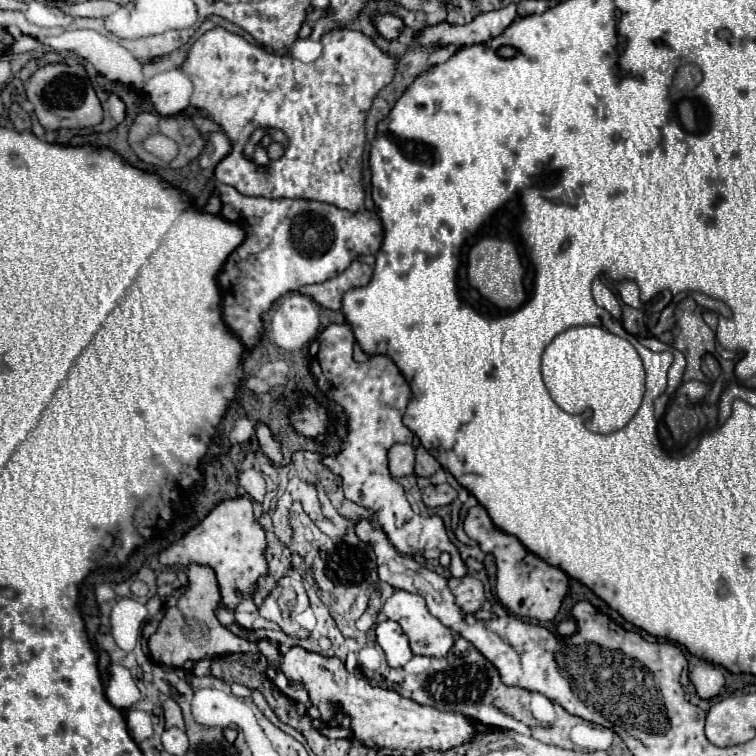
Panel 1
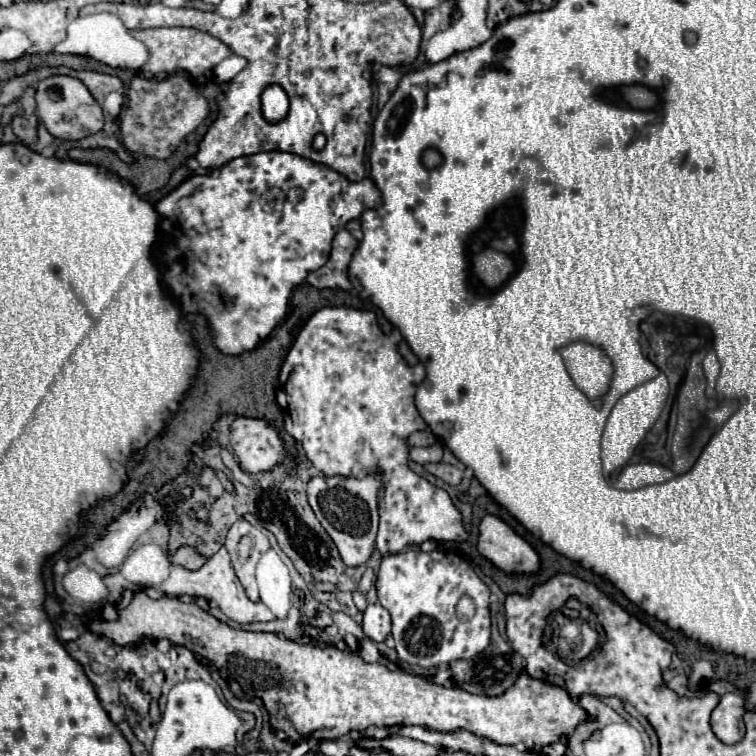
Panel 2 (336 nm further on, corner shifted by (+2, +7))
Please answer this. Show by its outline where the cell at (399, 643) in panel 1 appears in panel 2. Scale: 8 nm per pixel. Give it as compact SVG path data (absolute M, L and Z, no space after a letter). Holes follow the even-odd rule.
M379 603L367 605L367 609L363 613L363 631L373 641L385 641L391 633L389 611L385 607L381 607Z

